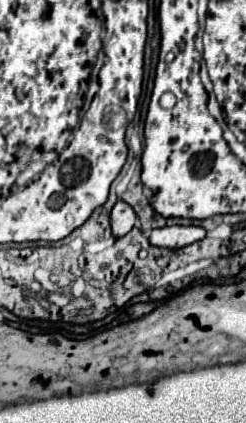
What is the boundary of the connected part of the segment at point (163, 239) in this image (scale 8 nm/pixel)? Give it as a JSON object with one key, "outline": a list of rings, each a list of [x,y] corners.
{"outline":[[[167,226],[167,228],[157,228],[151,232],[149,242],[157,248],[185,248],[189,244],[199,242],[205,238],[205,230],[201,226]]]}

